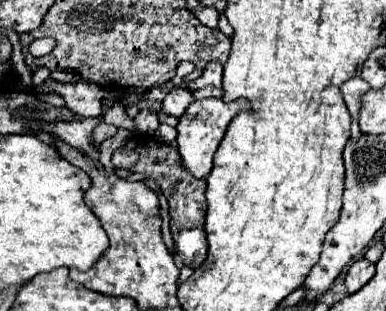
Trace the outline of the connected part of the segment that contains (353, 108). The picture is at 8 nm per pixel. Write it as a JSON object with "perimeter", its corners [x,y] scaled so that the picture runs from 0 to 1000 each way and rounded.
{"perimeter":[[[917,244],[907,251],[902,264],[891,264],[881,277],[881,296],[886,296],[886,315],[891,315],[891,334],[902,341],[902,360],[909,373],[909,441],[907,450],[925,453],[933,444],[935,424],[927,399],[927,373],[933,354],[933,315],[959,289],[953,264],[943,264],[933,244]]]}

